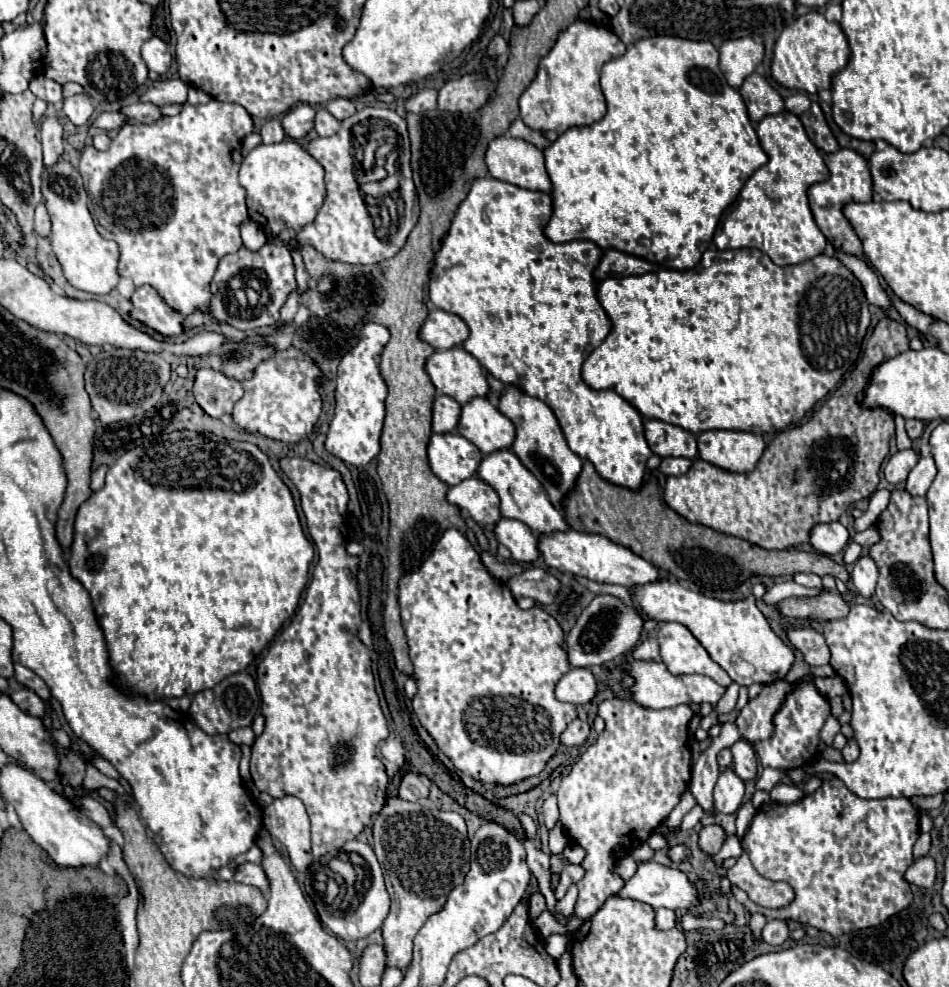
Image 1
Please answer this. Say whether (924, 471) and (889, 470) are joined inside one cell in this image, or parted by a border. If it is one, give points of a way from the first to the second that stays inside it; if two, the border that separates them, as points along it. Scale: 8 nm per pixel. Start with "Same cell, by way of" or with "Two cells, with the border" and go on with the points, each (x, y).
Two cells, with the border (903, 485), (906, 482), (906, 479), (908, 478), (910, 471), (916, 466), (916, 463), (919, 461), (919, 457)

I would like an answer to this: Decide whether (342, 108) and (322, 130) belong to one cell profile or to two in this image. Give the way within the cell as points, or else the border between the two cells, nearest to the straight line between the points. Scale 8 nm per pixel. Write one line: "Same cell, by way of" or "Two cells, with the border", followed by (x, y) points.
Two cells, with the border (325, 106), (325, 108), (336, 119), (338, 119), (338, 121), (341, 122)

